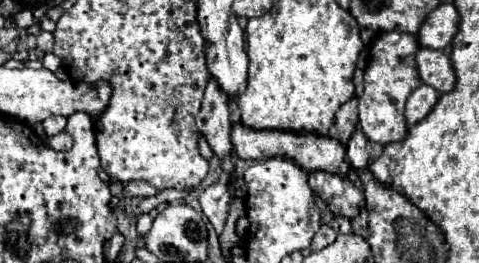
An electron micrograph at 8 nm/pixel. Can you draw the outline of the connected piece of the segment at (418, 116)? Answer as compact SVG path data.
M421 84L417 90L411 92L411 96L407 98L407 106L405 106L405 120L409 126L421 122L431 108L435 106L435 102L439 100L439 92L427 84Z

